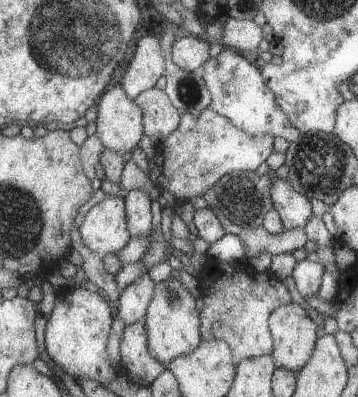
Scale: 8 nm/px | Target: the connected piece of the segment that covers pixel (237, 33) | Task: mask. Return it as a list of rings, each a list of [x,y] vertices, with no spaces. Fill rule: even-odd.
[[[228,17],[220,43],[225,48],[234,48],[244,55],[244,52],[256,51],[262,38],[264,38],[262,28],[255,21]]]

